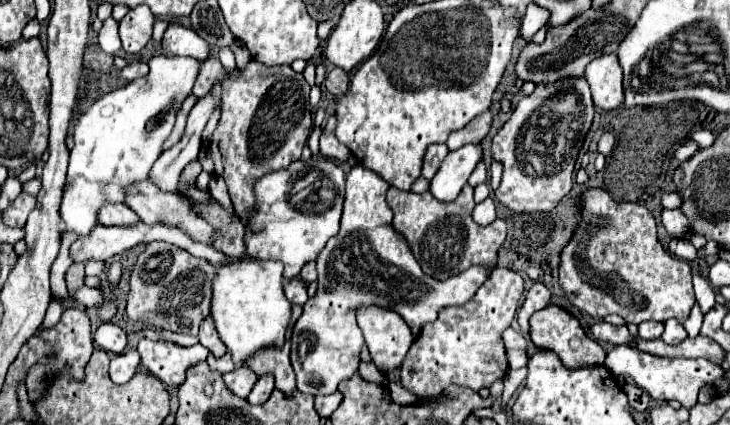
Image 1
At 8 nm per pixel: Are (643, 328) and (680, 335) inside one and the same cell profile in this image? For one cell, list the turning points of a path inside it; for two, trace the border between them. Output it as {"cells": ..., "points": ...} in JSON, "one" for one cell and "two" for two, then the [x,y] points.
{"cells":"two","points":[[661,338],[662,333],[665,329],[663,322]]}

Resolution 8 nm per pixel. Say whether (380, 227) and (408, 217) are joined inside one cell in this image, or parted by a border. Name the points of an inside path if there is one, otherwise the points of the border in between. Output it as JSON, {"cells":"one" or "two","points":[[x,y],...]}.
{"cells":"two","points":[[391,186],[385,198],[391,212],[393,212],[391,224],[393,224],[395,232],[399,232],[407,241],[411,252],[423,270]]}

